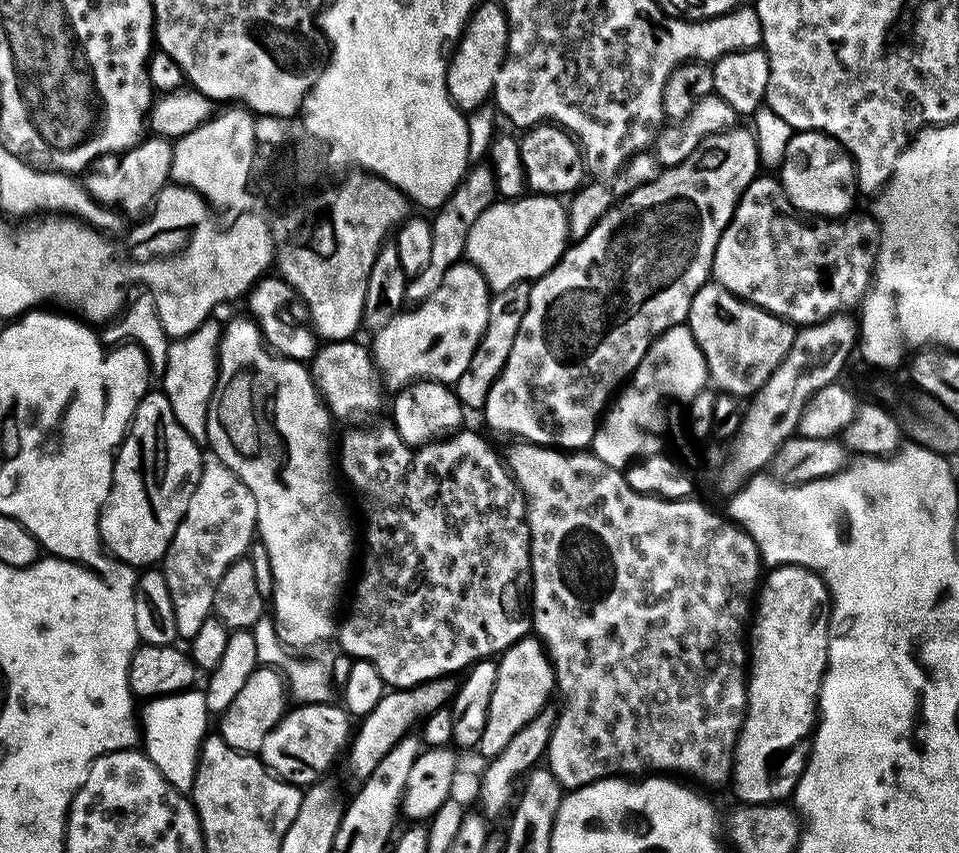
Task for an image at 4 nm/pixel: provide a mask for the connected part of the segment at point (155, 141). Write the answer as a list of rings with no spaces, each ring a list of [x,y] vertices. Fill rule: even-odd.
[[[155,134],[141,139],[140,143],[135,144],[133,148],[119,153],[117,160],[120,161],[117,162],[116,169],[106,173],[97,182],[95,195],[105,205],[115,206],[121,213],[124,211],[128,216],[143,217],[155,204],[156,195],[169,183],[172,146],[171,139],[165,139],[163,136]],[[112,204],[117,204],[117,206]]]

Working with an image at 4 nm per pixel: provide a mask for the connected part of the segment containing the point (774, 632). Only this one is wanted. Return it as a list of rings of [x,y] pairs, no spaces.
[[[803,563],[784,564],[773,567],[772,572],[763,577],[762,587],[758,592],[758,603],[754,608],[754,619],[750,624],[750,671],[746,676],[748,685],[748,707],[744,710],[744,725],[740,727],[740,735],[736,737],[736,751],[732,754],[732,775],[730,788],[736,791],[737,801],[748,806],[767,806],[778,804],[788,799],[795,793],[796,784],[804,772],[806,763],[806,749],[814,735],[818,723],[818,701],[820,698],[820,684],[824,680],[824,671],[828,668],[828,618],[830,615],[830,593],[827,583],[819,572]]]

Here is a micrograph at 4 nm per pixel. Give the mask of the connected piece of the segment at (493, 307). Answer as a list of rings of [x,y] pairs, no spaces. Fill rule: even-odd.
[[[525,282],[510,286],[510,290],[495,293],[488,301],[488,321],[484,337],[480,340],[480,346],[470,362],[466,374],[457,380],[454,385],[454,391],[460,397],[461,405],[469,409],[483,409],[486,398],[494,386],[494,382],[500,378],[504,363],[508,361],[508,351],[512,345],[512,340],[518,334],[518,326],[522,326],[522,318],[528,309],[528,299],[532,284]],[[469,404],[469,405],[468,405]]]

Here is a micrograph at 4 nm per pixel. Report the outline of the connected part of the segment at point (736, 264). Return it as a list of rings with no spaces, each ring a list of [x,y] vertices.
[[[760,174],[746,187],[736,213],[721,234],[711,275],[726,292],[733,292],[740,299],[757,304],[775,316],[783,316],[793,325],[816,324],[827,316],[837,315],[841,309],[851,309],[848,307],[869,291],[874,280],[877,254],[874,241],[878,236],[878,225],[872,218],[848,219],[852,218],[817,216],[795,208],[784,195],[784,185],[775,175]]]

